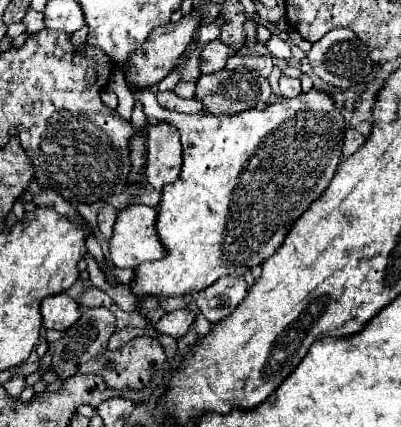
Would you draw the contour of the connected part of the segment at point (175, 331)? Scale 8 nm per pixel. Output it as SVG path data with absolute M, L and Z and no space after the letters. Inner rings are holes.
M176 310L176 312L168 312L166 316L162 316L154 328L158 334L168 334L172 338L182 338L190 324L194 322L194 314L188 312L188 310Z

